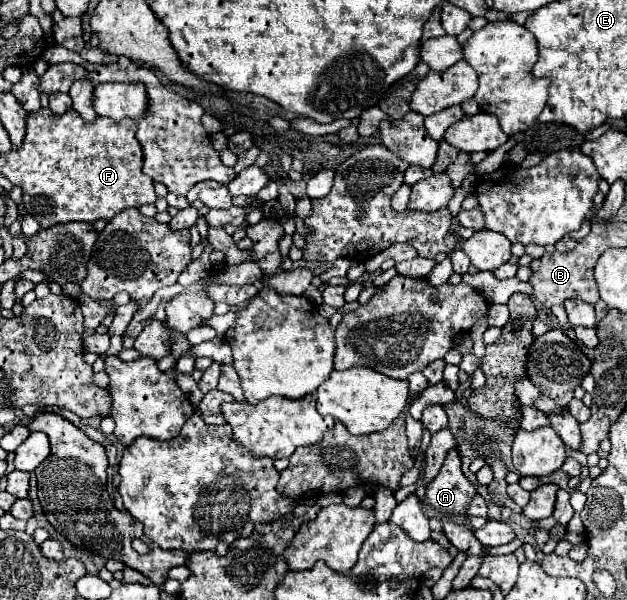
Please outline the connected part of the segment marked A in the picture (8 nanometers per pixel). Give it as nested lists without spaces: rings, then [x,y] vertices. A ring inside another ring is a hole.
[[[451,448],[445,456],[445,462],[439,470],[439,474],[425,486],[425,496],[421,500],[423,506],[423,514],[427,520],[437,518],[439,522],[451,522],[451,524],[459,524],[459,526],[467,526],[469,530],[473,530],[473,526],[469,524],[469,504],[475,498],[477,490],[475,486],[467,480],[467,476],[461,472],[461,456],[457,448]]]

